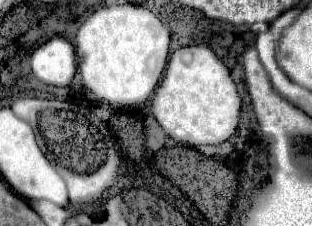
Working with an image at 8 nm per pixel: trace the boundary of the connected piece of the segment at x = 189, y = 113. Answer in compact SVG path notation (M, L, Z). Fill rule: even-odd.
M205 45L177 49L167 65L163 83L153 97L153 115L163 131L181 145L219 145L237 131L241 97L225 63Z

